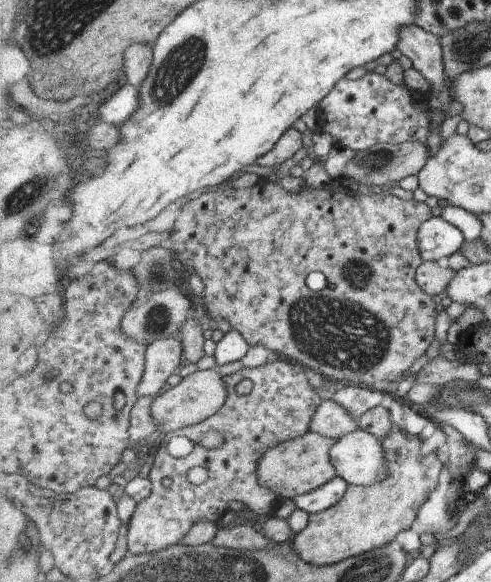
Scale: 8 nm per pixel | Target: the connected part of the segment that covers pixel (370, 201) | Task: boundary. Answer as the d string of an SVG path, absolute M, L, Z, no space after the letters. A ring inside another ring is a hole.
M261 179L253 187L246 189L234 189L229 186L207 189L202 192L201 197L191 201L180 211L171 238L181 261L191 273L196 272L205 283L206 289L203 298L208 314L215 320L220 318L228 320L234 330L238 330L246 336L246 339L249 339L251 346L265 345L279 356L318 370L336 382L372 388L373 385L386 381L394 389L403 375L425 353L427 354L429 347L433 345L433 341L437 337L437 319L439 319L441 307L435 303L435 299L427 291L421 288L416 279L421 265L426 261L421 252L420 232L434 218L433 207L415 200L405 201L397 195L392 195L388 189L381 193L365 195L351 189L347 189L347 192L343 193L342 187L341 181L337 181L337 183L330 181L320 189L305 186L302 190L293 193L287 191L276 181ZM313 271L323 271L325 275L329 275L327 289L317 293L317 291L313 291L313 287L309 287L309 275L313 275Z

